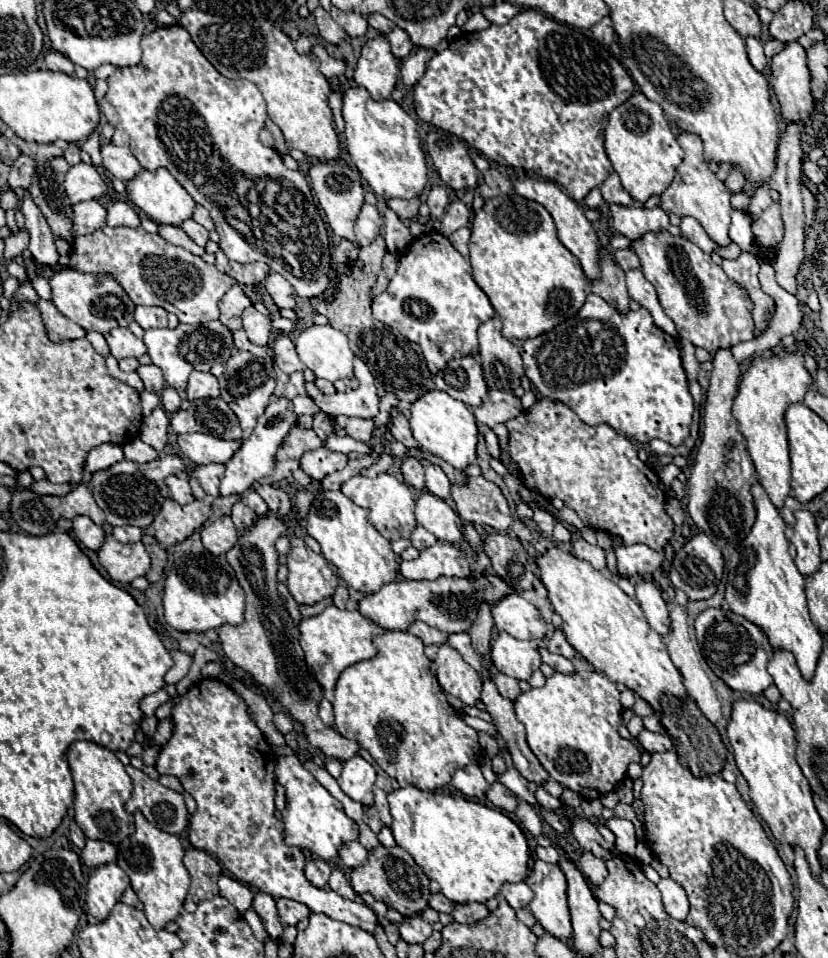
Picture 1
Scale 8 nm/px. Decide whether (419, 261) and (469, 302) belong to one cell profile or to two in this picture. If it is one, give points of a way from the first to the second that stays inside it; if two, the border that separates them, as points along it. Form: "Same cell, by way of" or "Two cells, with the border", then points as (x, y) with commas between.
Same cell, by way of (455, 292), (460, 301)

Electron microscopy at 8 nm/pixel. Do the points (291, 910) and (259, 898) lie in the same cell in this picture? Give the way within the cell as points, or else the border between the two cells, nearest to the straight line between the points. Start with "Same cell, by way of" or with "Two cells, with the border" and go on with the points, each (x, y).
Two cells, with the border (276, 900), (276, 907), (278, 910), (279, 920), (282, 922), (282, 925), (285, 926)

